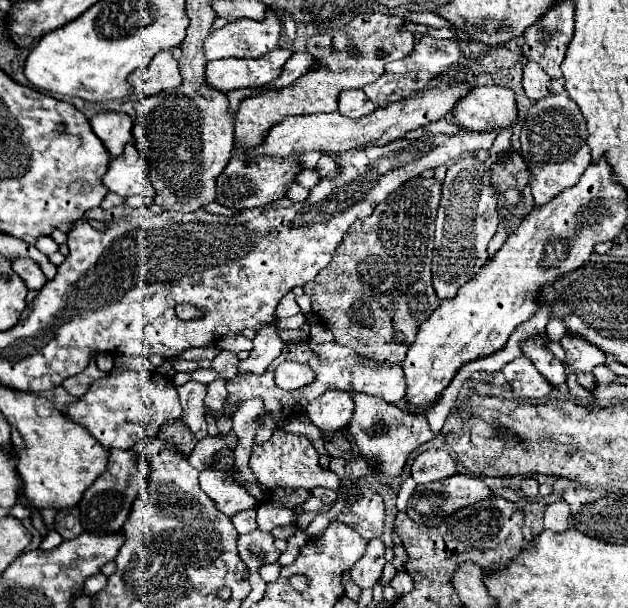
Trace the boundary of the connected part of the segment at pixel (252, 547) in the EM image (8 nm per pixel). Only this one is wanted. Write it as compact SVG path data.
M248 532L238 538L238 552L244 564L248 566L250 576L256 576L260 566L266 562L276 562L280 558L280 550L274 546L274 538L270 532Z

